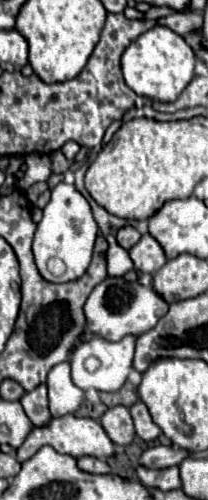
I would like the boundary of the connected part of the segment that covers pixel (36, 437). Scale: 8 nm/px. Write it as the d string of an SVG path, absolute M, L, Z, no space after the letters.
M72 414L68 416L60 416L60 418L52 418L52 422L44 428L34 428L26 442L20 446L20 450L16 452L16 458L20 462L26 462L28 458L32 458L42 446L52 446L56 452L60 454L68 454L72 458L80 458L80 456L94 456L94 458L112 458L116 454L114 450L114 442L108 438L106 430L102 428L102 424L98 420L92 418L76 418Z

